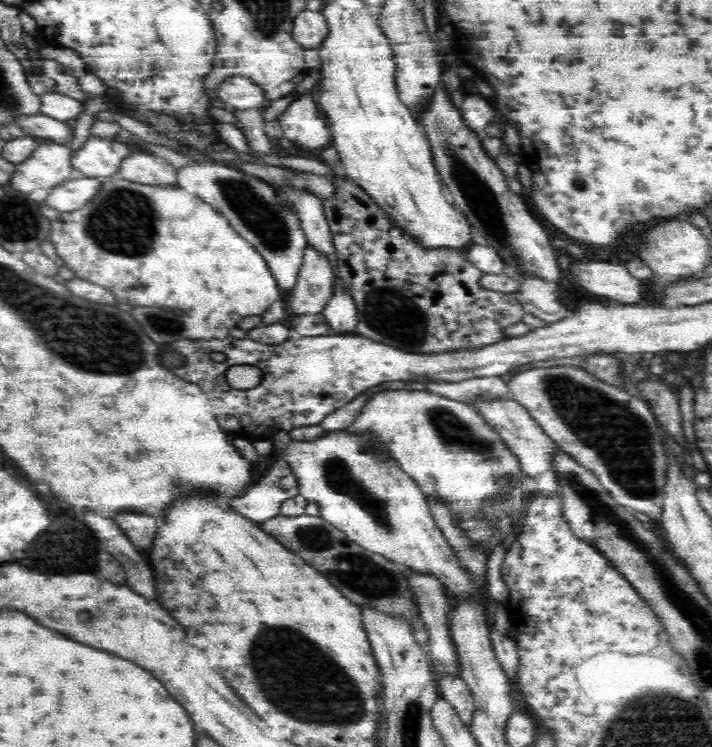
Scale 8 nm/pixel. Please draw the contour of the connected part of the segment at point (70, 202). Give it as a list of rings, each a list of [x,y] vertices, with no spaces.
[[[76,174],[75,178],[51,188],[50,194],[43,201],[60,213],[72,212],[86,206],[88,200],[98,194],[103,181],[103,178]]]

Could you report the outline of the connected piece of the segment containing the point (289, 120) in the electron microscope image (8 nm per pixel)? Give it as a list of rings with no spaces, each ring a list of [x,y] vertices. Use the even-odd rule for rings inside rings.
[[[312,89],[292,101],[278,116],[278,121],[284,130],[284,136],[304,150],[322,151],[334,144],[330,124],[325,117],[318,116]]]

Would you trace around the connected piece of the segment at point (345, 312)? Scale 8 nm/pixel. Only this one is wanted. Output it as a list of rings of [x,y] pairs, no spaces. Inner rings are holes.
[[[339,280],[334,284],[334,294],[330,298],[326,308],[320,315],[334,332],[342,332],[342,334],[356,334],[352,331],[356,323],[359,321],[357,317],[357,308],[348,287],[343,280]]]

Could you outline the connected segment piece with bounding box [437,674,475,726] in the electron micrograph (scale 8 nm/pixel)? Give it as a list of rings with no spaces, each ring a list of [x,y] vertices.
[[[446,674],[445,678],[438,677],[437,688],[440,697],[446,699],[454,708],[461,724],[471,726],[475,710],[474,697],[462,677],[454,677],[451,674]]]

